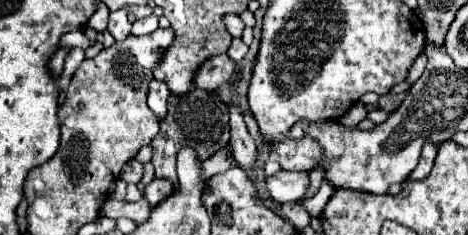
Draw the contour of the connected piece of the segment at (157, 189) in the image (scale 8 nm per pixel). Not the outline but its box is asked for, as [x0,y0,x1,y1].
[145,180,173,206]

